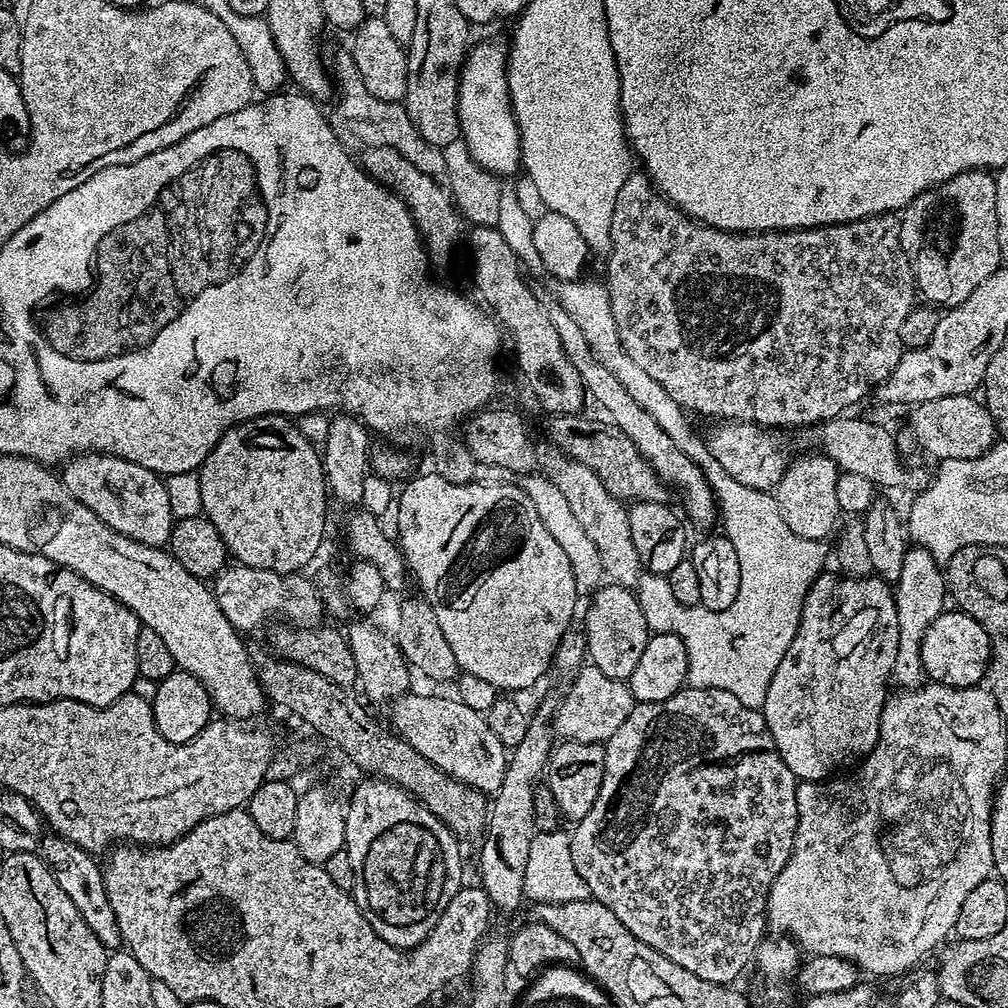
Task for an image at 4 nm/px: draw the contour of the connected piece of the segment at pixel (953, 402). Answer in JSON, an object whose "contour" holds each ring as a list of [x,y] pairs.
{"contour":[[[975,395],[934,398],[930,402],[915,405],[911,412],[910,427],[919,451],[933,456],[933,461],[978,458],[987,448],[997,443],[996,423]]]}

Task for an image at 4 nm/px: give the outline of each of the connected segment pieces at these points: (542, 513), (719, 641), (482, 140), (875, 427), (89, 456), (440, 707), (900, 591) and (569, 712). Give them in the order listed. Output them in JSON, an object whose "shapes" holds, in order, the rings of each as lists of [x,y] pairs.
{"shapes":[[[[539,471],[531,472],[529,476],[519,477],[518,483],[520,489],[526,494],[526,498],[534,502],[534,510],[538,510],[538,518],[542,518],[546,530],[550,530],[552,537],[558,541],[558,546],[562,546],[566,559],[570,561],[570,571],[574,574],[577,597],[584,598],[584,595],[587,597],[595,593],[606,580],[602,570],[602,558],[594,547],[593,540],[582,531],[582,526],[570,510],[570,502],[566,502],[566,497],[558,491],[558,486],[554,486],[554,482],[550,482],[550,478]]],[[[588,279],[555,289],[556,299],[566,314],[578,322],[590,346],[590,354],[594,354],[594,358],[598,358],[606,370],[614,373],[614,378],[622,382],[634,402],[638,402],[638,406],[642,406],[642,410],[646,410],[646,414],[650,414],[650,418],[662,426],[674,446],[683,448],[685,454],[700,467],[716,496],[722,520],[724,516],[723,535],[734,542],[734,550],[738,550],[738,562],[742,566],[738,598],[734,598],[734,606],[721,612],[703,606],[682,606],[682,602],[670,594],[667,576],[655,576],[645,571],[636,583],[634,593],[645,614],[649,633],[672,632],[682,638],[686,646],[688,684],[691,687],[726,690],[734,694],[742,706],[763,709],[774,670],[778,670],[782,654],[790,650],[790,642],[794,642],[796,637],[810,586],[825,571],[824,559],[828,556],[824,549],[825,541],[794,534],[794,530],[786,526],[771,491],[742,486],[738,478],[732,478],[726,470],[722,470],[718,458],[710,454],[707,443],[692,433],[689,413],[678,402],[674,402],[674,398],[666,394],[666,389],[659,382],[654,382],[654,378],[650,378],[650,374],[646,374],[646,370],[642,370],[642,366],[638,366],[630,354],[626,354],[622,338],[618,338],[614,310],[610,310],[607,287],[601,281],[599,284],[596,280]]],[[[500,40],[471,45],[458,86],[460,135],[478,166],[499,178],[521,171],[520,135],[508,89],[508,48]]],[[[845,414],[837,416],[834,420],[826,420],[815,429],[816,440],[820,443],[819,451],[829,456],[831,460],[835,460],[841,472],[862,474],[881,489],[919,489],[925,483],[924,476],[918,469],[907,468],[904,465],[907,463],[896,449],[895,435],[891,431],[888,433],[882,425],[875,424],[872,420],[859,420],[858,417],[852,415],[856,414]]],[[[86,452],[73,455],[62,468],[62,479],[66,490],[82,502],[82,506],[90,506],[106,526],[113,528],[118,534],[126,534],[126,538],[134,538],[134,542],[164,546],[172,539],[174,517],[170,510],[170,494],[166,494],[164,480],[157,473],[146,470],[146,466],[138,466],[126,458],[110,456],[106,452]]],[[[405,694],[391,705],[394,728],[400,739],[455,780],[466,782],[485,794],[496,793],[506,774],[509,753],[498,742],[494,730],[490,730],[485,713],[470,710],[459,698],[412,695]]],[[[923,546],[909,547],[902,562],[902,574],[894,581],[896,605],[898,606],[898,654],[894,657],[891,683],[897,689],[919,688],[925,683],[923,666],[923,639],[930,622],[945,611],[944,596],[949,595],[946,572],[941,561],[934,559],[930,550]]],[[[591,662],[585,663],[571,680],[572,685],[569,686],[564,701],[557,706],[556,716],[554,712],[550,720],[555,735],[561,741],[604,744],[612,737],[614,730],[618,730],[618,726],[622,726],[626,718],[630,718],[630,710],[634,706],[632,691],[625,681],[607,677]]]]}

